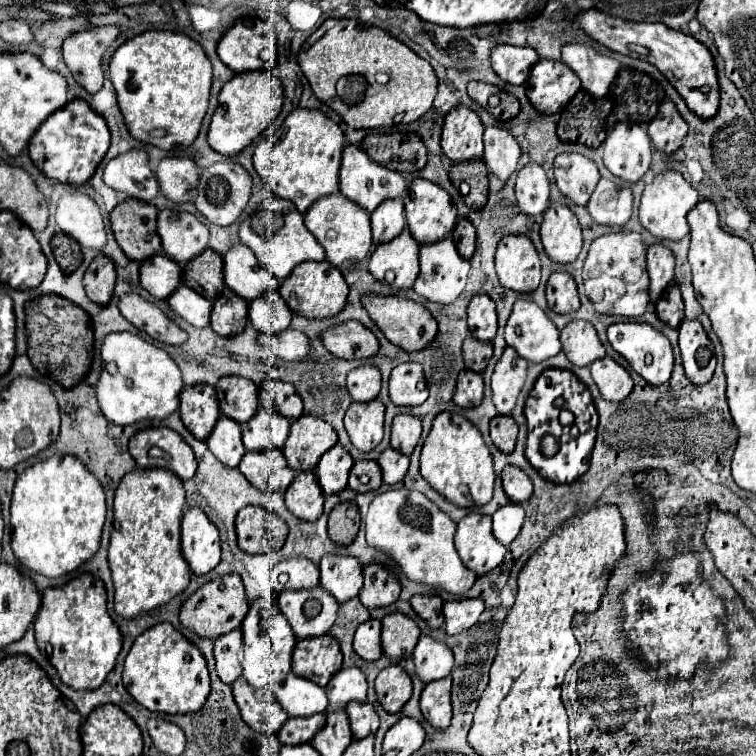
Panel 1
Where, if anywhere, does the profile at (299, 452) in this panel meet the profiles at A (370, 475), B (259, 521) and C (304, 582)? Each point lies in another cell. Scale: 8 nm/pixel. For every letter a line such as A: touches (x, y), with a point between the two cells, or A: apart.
A: apart
B: apart
C: apart

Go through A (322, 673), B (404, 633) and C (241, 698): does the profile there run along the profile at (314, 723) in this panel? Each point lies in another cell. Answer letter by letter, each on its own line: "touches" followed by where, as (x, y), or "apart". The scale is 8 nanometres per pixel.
A: apart
B: apart
C: touches (282, 726)

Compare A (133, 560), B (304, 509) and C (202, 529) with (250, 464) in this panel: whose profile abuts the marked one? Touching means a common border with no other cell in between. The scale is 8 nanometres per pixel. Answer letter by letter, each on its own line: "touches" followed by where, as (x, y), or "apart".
A: apart
B: touches (290, 483)
C: apart

